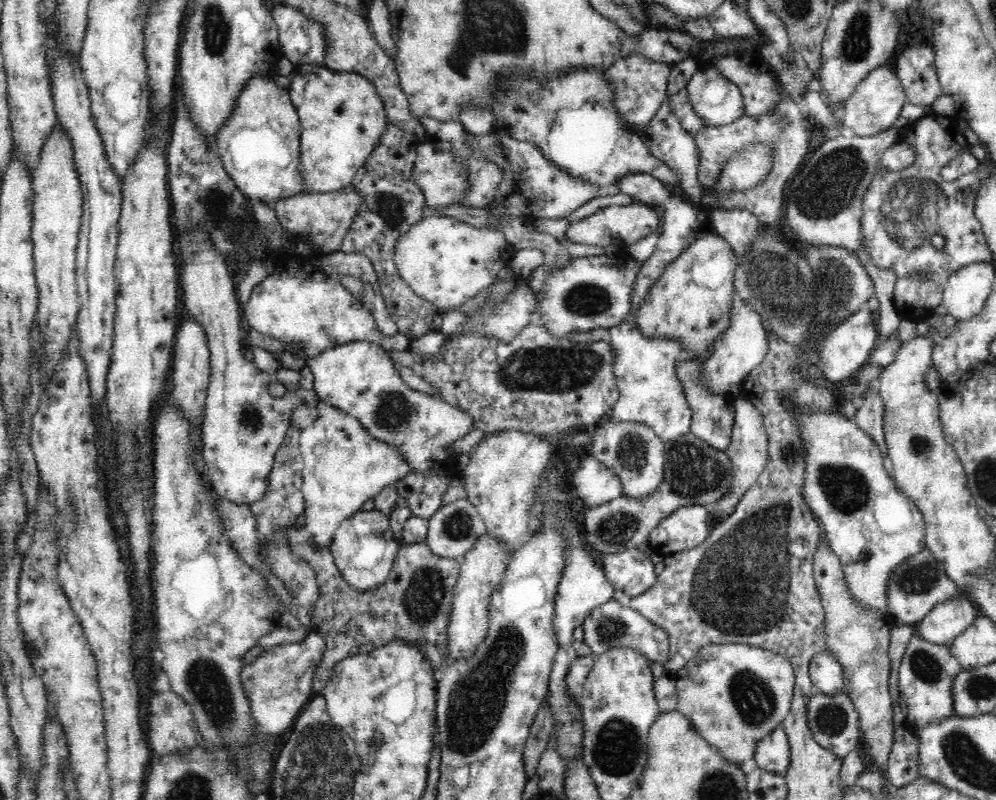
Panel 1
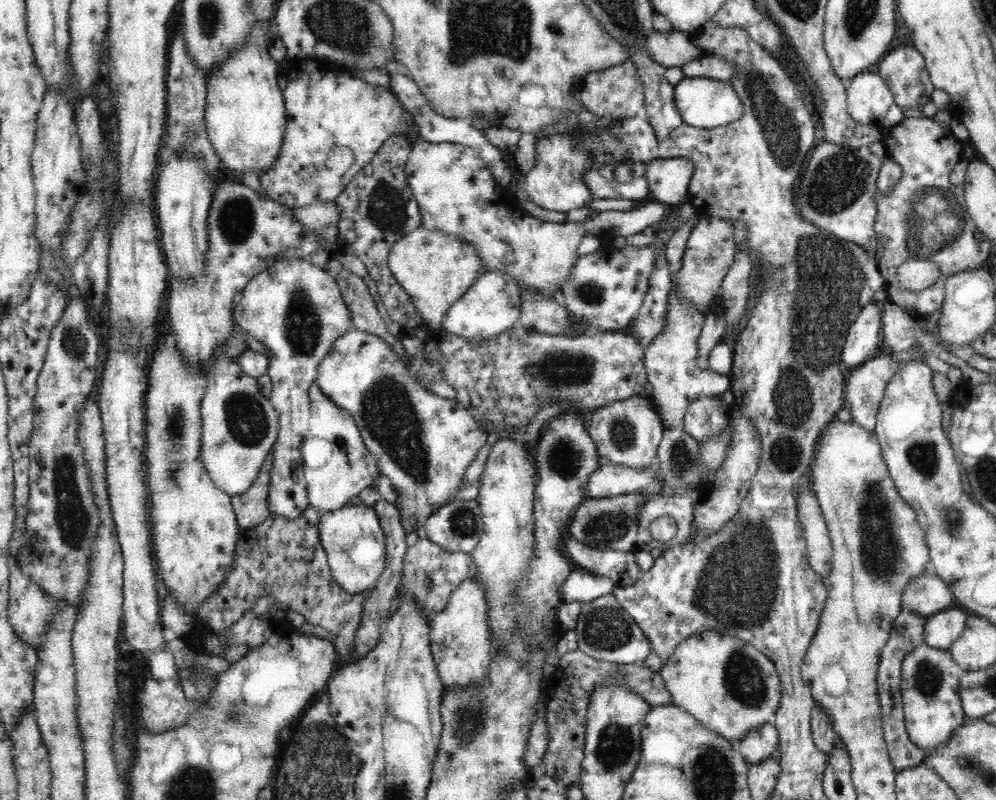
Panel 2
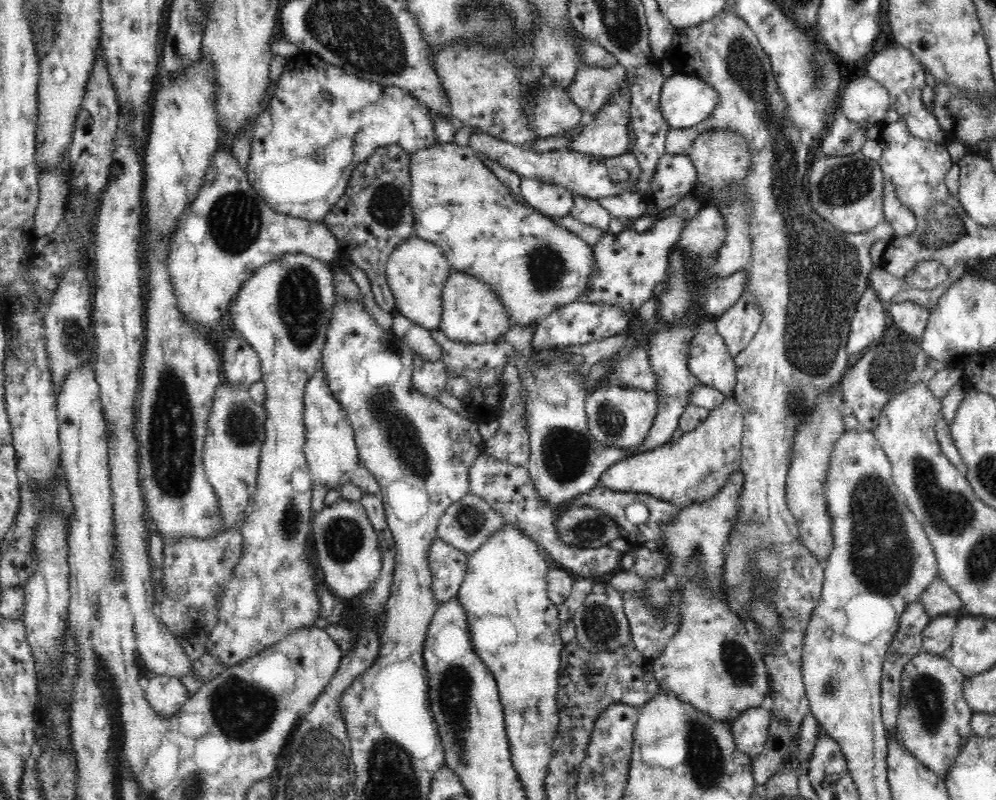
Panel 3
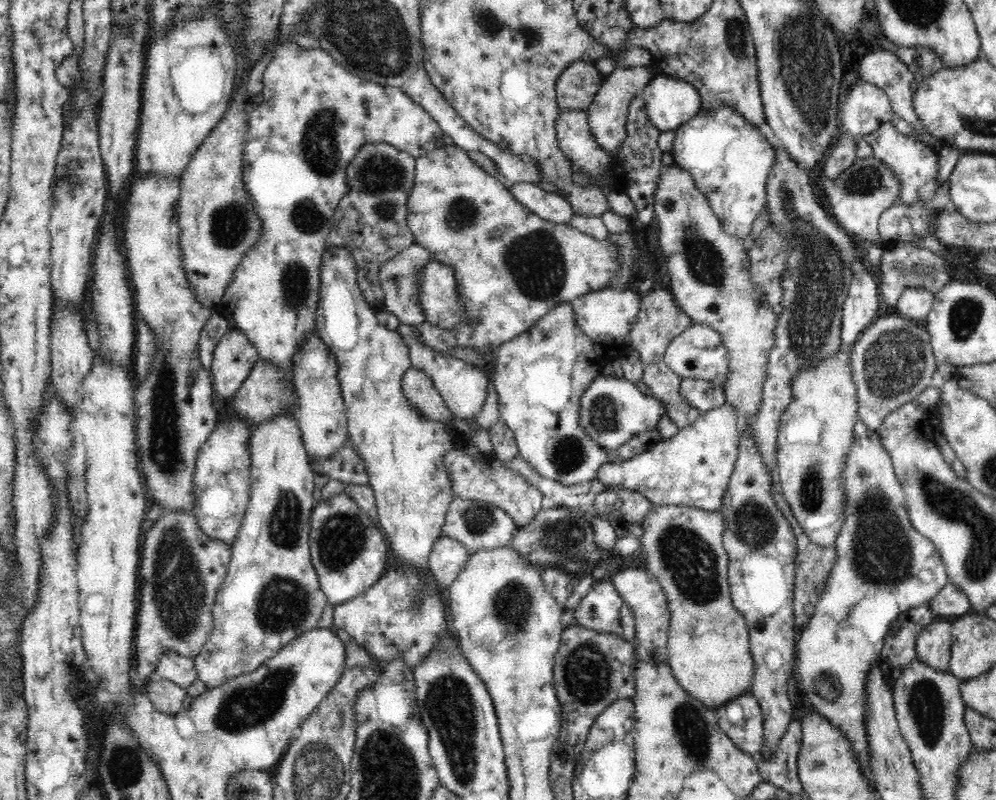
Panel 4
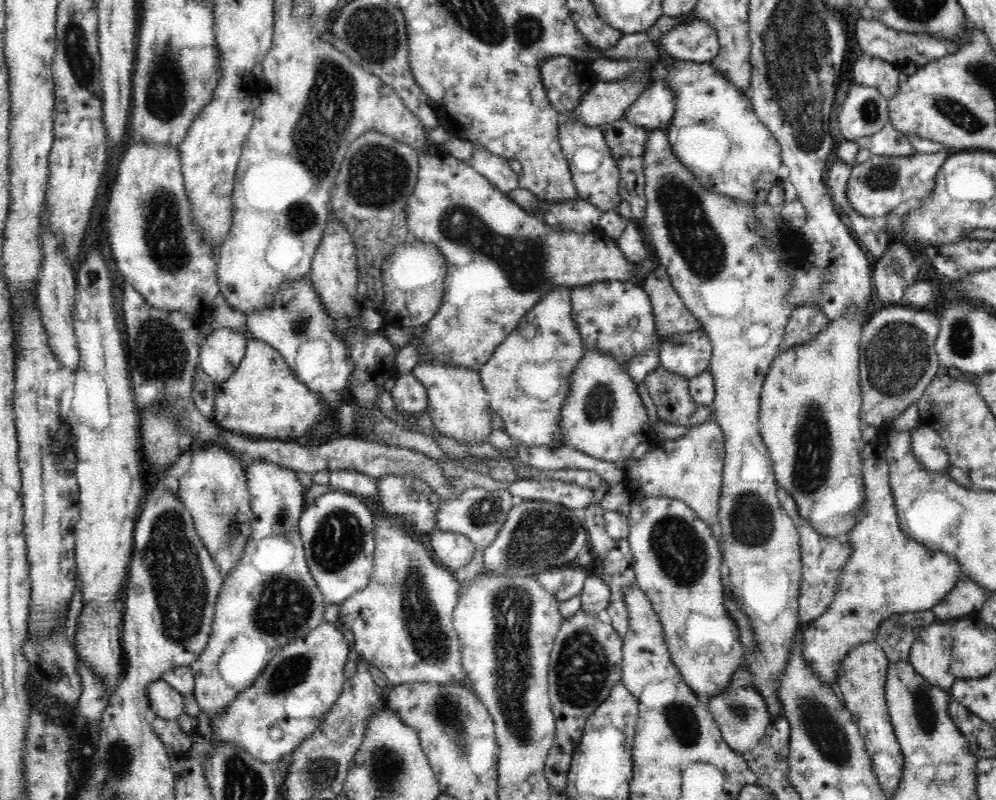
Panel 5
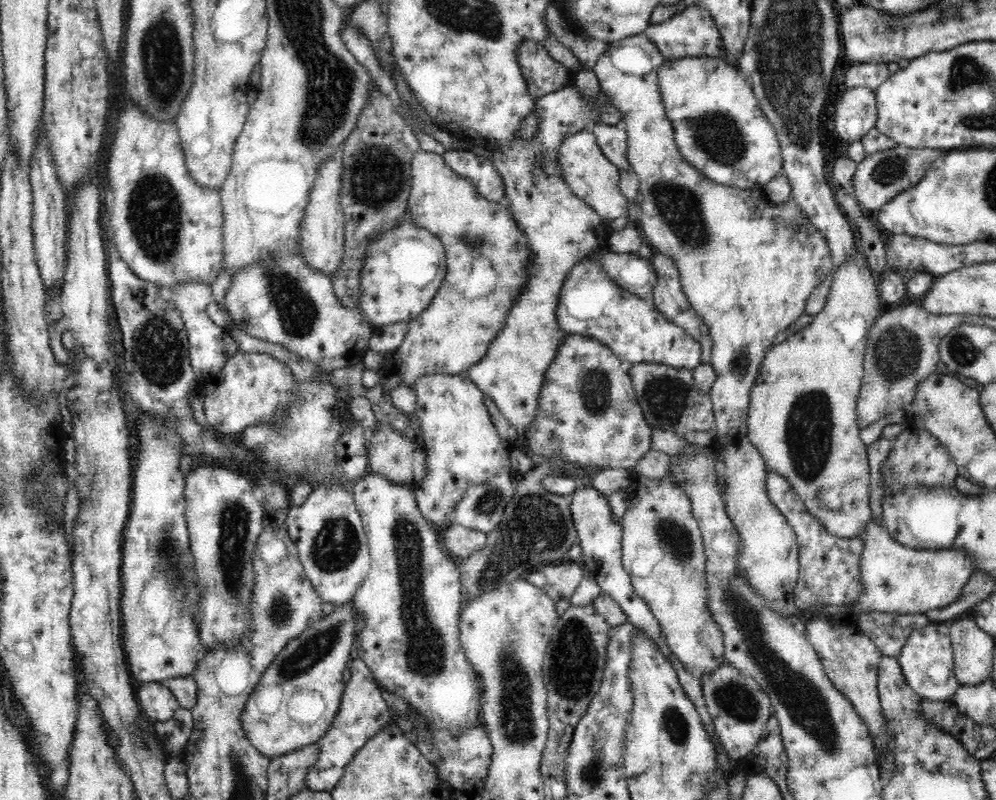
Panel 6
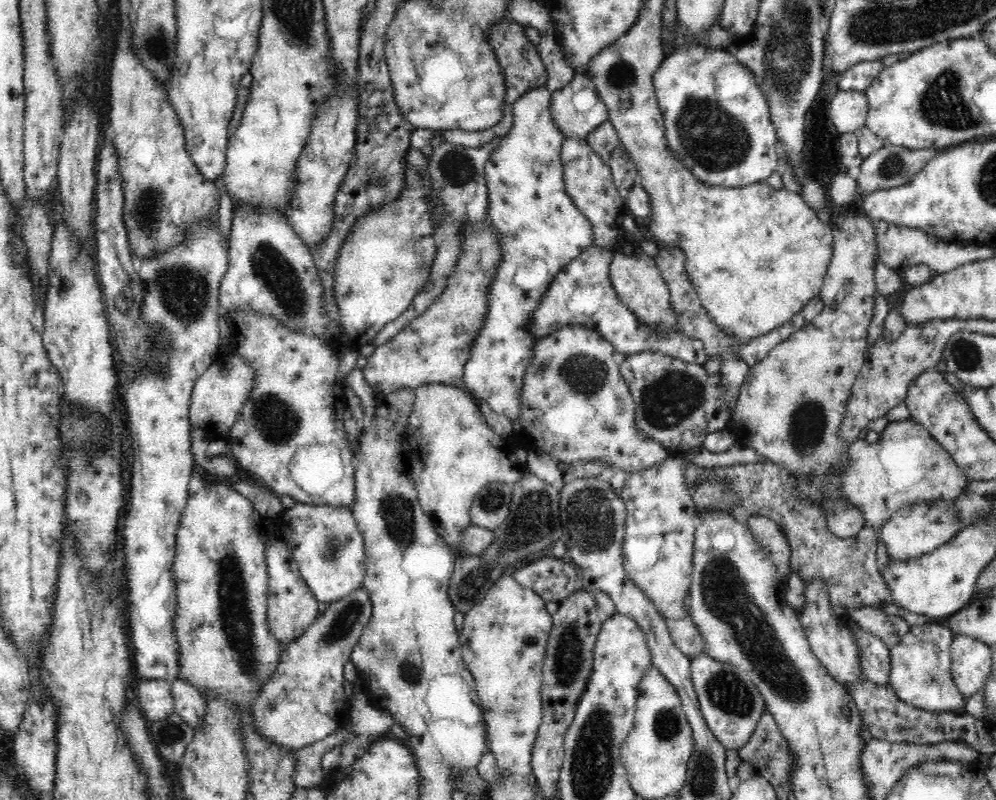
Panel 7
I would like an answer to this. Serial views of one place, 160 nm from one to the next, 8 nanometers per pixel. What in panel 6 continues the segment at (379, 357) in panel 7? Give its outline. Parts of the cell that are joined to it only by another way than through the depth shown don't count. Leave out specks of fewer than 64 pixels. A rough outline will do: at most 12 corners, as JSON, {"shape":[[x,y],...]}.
{"shape":[[412,157],[408,218],[447,273],[377,372],[386,394],[484,358],[534,264],[512,209]]}

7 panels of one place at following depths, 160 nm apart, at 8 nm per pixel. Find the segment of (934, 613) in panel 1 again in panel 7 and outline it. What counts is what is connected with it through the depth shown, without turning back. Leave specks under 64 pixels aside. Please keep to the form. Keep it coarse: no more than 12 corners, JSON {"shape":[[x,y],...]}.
{"shape":[[914,624],[890,648],[887,686],[928,712],[964,713],[953,632]]}

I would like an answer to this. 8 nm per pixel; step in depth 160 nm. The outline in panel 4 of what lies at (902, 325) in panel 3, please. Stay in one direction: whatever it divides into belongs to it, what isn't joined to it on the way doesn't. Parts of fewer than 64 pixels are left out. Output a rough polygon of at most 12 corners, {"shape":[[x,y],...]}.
{"shape":[[906,287],[896,313],[924,322],[934,304],[934,293]]}

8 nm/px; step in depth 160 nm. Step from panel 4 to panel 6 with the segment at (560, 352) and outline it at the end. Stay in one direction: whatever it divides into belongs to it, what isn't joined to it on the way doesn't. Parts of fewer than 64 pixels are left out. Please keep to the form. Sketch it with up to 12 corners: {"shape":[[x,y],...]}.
{"shape":[[537,97],[486,146],[542,266],[469,379],[521,436],[561,340],[569,270],[610,230],[562,178],[565,138],[610,103]]}

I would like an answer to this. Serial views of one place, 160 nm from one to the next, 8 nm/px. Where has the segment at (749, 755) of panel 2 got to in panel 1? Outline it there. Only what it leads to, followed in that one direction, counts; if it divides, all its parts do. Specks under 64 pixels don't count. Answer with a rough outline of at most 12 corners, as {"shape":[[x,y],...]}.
{"shape":[[781,724],[756,745],[760,768],[784,777],[791,753]]}

